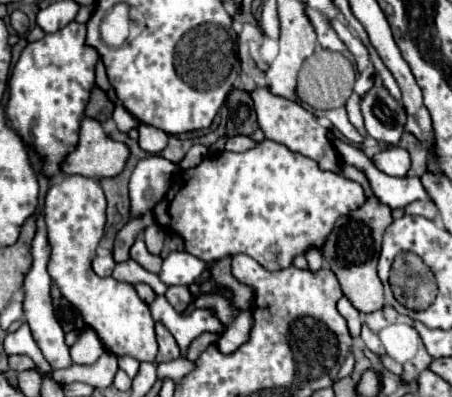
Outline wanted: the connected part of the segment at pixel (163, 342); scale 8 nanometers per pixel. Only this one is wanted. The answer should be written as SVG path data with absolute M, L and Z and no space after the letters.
M156 321L156 337L158 337L158 357L156 363L164 363L164 361L174 361L180 357L180 349L174 341L174 337L170 335L170 331Z

